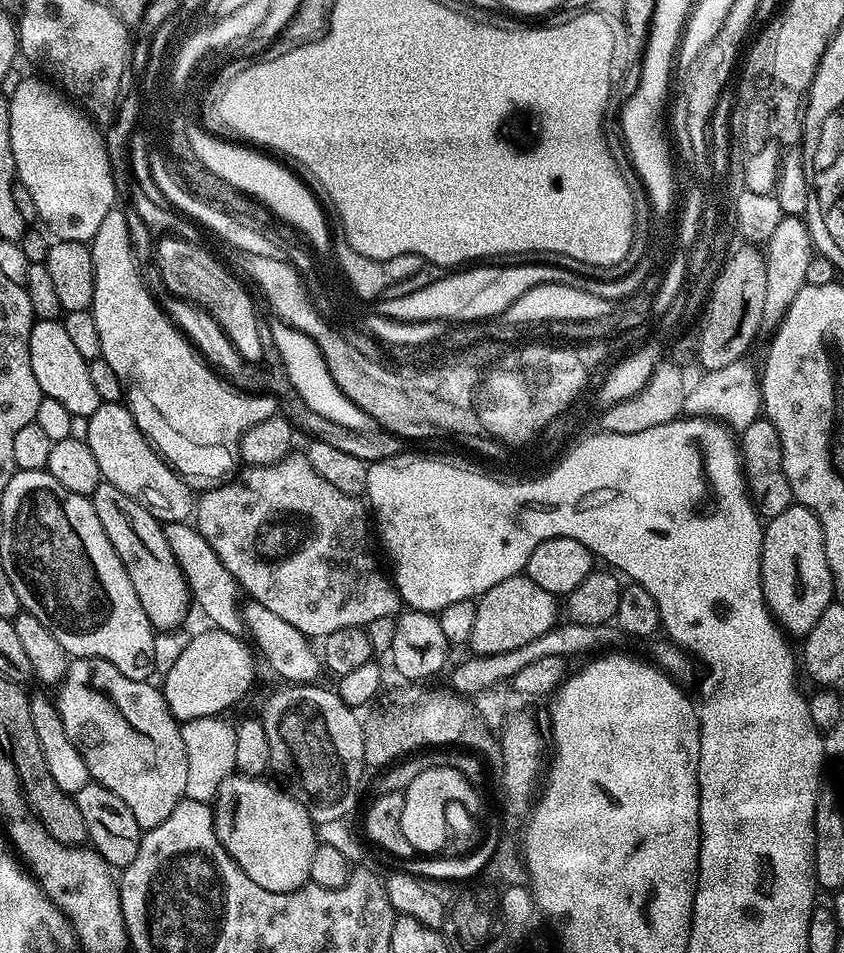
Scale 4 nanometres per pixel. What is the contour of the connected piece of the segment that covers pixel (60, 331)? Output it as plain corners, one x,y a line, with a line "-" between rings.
59,319
36,320
33,323
30,330
30,366
34,366
34,378
38,378
41,393
54,398
54,402
62,402
74,418
92,416
102,403
98,390
94,390
90,382
88,362
82,354
78,354
74,341
66,334
66,326

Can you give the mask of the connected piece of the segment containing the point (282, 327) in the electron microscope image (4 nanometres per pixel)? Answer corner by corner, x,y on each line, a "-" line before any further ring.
271,317
269,324
266,324
269,341
272,342
280,356
282,362
281,369
291,382
291,385
298,390
299,396
310,410
316,414
321,414
322,418
328,418
340,426
347,429
354,429
356,432
376,433
380,430
376,419
370,414
366,414
360,407
355,406
354,402
346,398
339,390
333,378
330,377
325,359
322,358
321,351
313,340
306,334
302,334
298,329
291,327
281,320
280,317

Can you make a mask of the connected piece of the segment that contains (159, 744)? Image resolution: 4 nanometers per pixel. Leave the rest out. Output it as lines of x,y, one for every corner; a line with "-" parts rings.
93,656
73,659
68,665
68,672
58,684
58,690
60,693
54,696
54,703
60,711
62,726
66,726
70,742
78,746
88,767
89,777
95,783
106,786
106,790
118,794
118,798
130,806
130,814
134,814
134,822
138,822
141,830
166,822
166,818
174,814
178,802
185,799
187,752
180,733
181,725
172,717
163,691
148,680
126,678
122,670

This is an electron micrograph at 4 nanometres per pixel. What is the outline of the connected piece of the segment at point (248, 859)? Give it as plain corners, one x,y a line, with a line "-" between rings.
231,774
222,782
220,790
214,799
214,815
216,817
216,834
220,838
221,844
232,856
232,861
241,868
250,878
254,878
254,882
258,882
258,886
262,886
271,892
293,892
295,888
301,888
308,880
310,874
310,858
314,858
314,850
318,843
318,828
314,823
308,811
300,805
295,795
283,792
280,788
275,788
272,784
267,784
267,779
258,776
246,776
243,774

